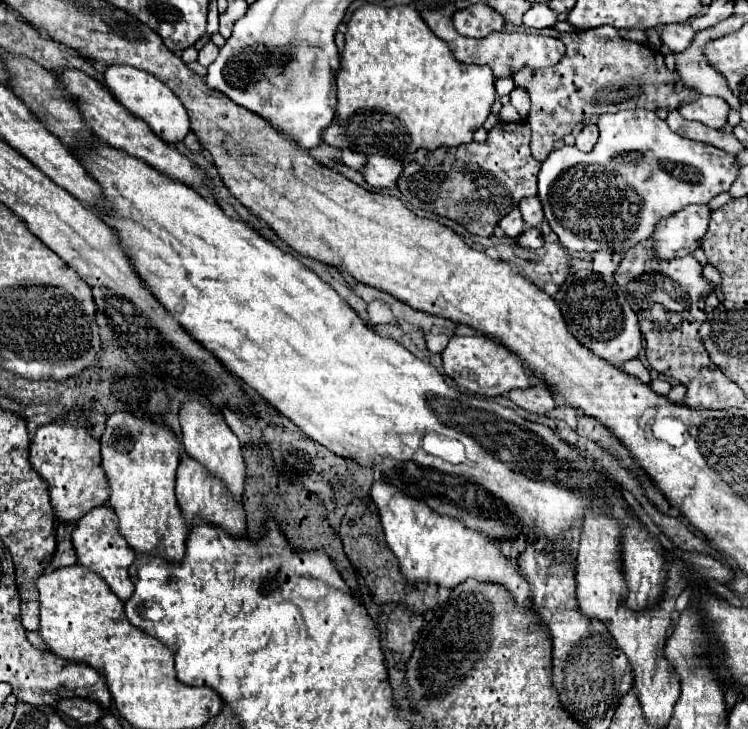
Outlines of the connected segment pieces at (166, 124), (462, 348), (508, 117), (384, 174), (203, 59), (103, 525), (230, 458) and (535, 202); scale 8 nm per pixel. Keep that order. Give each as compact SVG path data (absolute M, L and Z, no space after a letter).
M109 65L105 71L105 87L109 89L109 93L135 117L139 117L141 121L145 121L149 125L149 129L163 139L169 145L175 145L179 141L185 139L185 135L189 133L189 119L187 119L187 111L183 109L183 105L179 103L179 99L173 95L173 91L167 89L165 83L161 83L159 79L155 79L151 73L147 71L137 71L135 67L129 65Z
M453 337L443 351L443 367L459 385L487 397L497 397L511 389L527 389L531 385L521 359L489 337Z
M505 103L501 107L501 113L499 113L499 119L505 121L505 123L515 123L515 121L523 121L521 115L515 111L515 107L511 103Z
M373 155L365 167L365 181L377 189L383 189L383 187L389 189L389 187L395 187L401 171L403 171L403 165L397 159Z
M209 41L209 43L199 51L199 63L205 65L205 67L209 67L209 65L217 59L217 55L219 55L219 47Z
M101 505L91 509L77 521L77 529L73 531L73 545L77 551L77 563L93 569L97 575L105 579L111 591L121 599L127 601L133 593L133 583L129 579L129 567L135 561L135 551L127 545L127 541L119 535L119 523L115 511L109 505Z
M187 401L179 409L179 423L181 423L181 443L193 459L203 463L213 475L225 481L227 489L235 499L243 499L243 481L245 481L245 461L241 455L241 443L237 435L229 429L221 415L215 415L209 407L201 405L199 401Z
M527 197L519 203L519 209L523 213L527 227L539 227L543 223L543 207L539 197Z

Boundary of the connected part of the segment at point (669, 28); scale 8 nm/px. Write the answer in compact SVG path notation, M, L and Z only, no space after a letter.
M661 25L661 41L673 53L683 53L693 39L695 31L691 25Z

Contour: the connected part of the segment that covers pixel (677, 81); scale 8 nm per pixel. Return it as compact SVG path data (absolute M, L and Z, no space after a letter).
M595 27L591 31L577 31L577 33L559 33L551 29L551 33L557 39L561 39L567 47L565 57L549 69L535 69L529 71L527 77L523 79L523 69L513 75L513 81L517 87L523 87L531 95L531 113L527 117L533 137L531 137L531 151L537 161L545 161L547 155L553 151L553 143L563 139L573 131L573 127L593 115L603 115L603 113L617 113L623 109L677 109L679 105L687 101L695 101L699 97L697 91L689 89L677 71L669 71L665 65L665 59L659 51L651 49L649 45L643 43L629 43L621 39L619 31L615 27Z

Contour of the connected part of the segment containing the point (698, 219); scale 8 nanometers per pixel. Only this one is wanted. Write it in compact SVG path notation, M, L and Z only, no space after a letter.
M691 205L679 211L679 215L663 219L663 223L655 229L653 239L647 241L653 245L653 255L661 259L691 255L701 247L701 239L709 225L709 215L711 211L707 205Z

